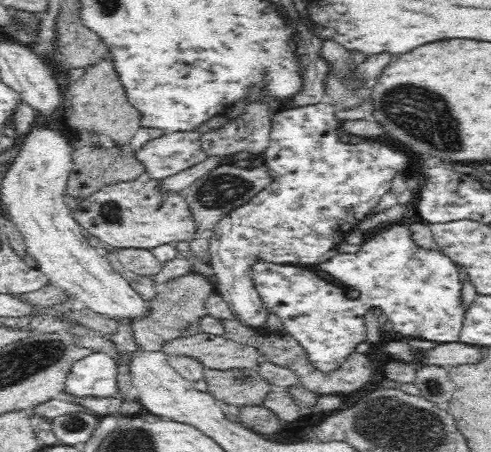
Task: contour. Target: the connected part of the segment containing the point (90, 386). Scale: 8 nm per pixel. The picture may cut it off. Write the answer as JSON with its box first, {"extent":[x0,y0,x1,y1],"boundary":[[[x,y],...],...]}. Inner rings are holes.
{"extent":[60,351,119,400],"boundary":[[[90,351],[88,356],[71,366],[60,397],[68,400],[80,400],[84,397],[98,400],[119,396],[116,367],[112,354],[106,351]]]}

